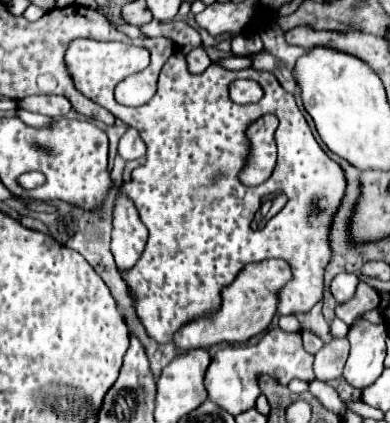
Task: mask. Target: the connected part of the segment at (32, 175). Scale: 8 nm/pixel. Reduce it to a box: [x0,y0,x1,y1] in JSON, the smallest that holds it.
[17,172,45,189]

